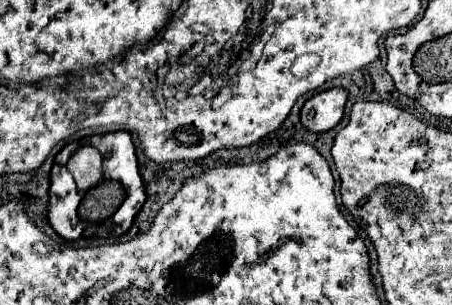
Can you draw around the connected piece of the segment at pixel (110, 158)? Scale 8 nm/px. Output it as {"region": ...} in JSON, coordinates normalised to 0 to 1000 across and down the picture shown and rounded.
{"region":[[[243,433],[243,439],[226,439],[226,446],[204,446],[204,452],[190,452],[190,459],[199,459],[199,472],[208,485],[217,485],[217,498],[230,511],[226,577],[239,584],[239,590],[261,590],[274,610],[274,623],[279,623],[279,656],[257,689],[257,702],[243,715],[243,734],[248,734],[252,761],[265,774],[265,767],[274,767],[288,748],[296,708],[305,702],[305,689],[314,682],[314,669],[323,656],[319,597],[314,597],[314,577],[310,577],[310,557],[305,557],[305,525],[301,525],[301,505],[296,505],[292,452],[288,452],[283,433]]]}

